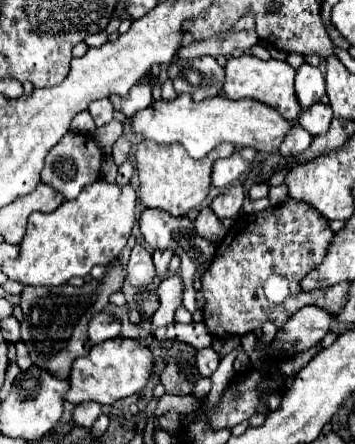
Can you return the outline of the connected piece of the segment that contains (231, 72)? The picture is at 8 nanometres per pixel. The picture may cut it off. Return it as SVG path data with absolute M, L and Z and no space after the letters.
M243 54L239 58L229 58L227 66L227 80L225 80L225 96L227 98L255 98L259 102L265 102L269 106L273 106L275 110L279 110L279 114L287 120L297 120L301 106L297 102L297 96L293 94L293 78L295 78L295 68L287 62L279 62L279 60L259 60L251 54Z

